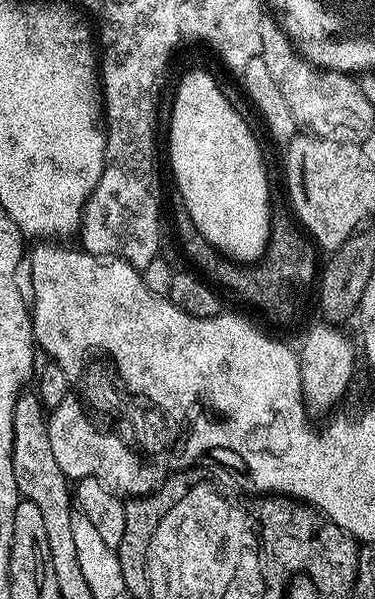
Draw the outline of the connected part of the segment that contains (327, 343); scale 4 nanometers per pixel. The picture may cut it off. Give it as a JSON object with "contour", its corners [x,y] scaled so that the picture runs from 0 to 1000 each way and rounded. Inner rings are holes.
{"contour":[[[867,536],[845,538],[813,556],[811,574],[795,579],[805,656],[824,688],[843,691],[845,686],[848,691],[872,694],[899,678],[893,673],[925,656],[928,644],[939,639],[955,579],[952,574],[949,579],[939,574],[939,566],[923,554],[904,553],[912,551],[904,544]]]}

